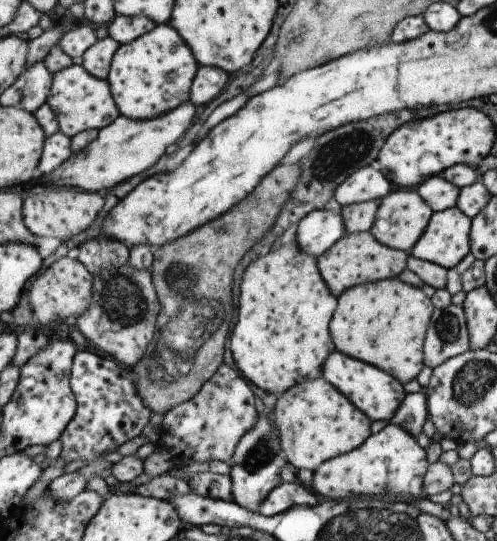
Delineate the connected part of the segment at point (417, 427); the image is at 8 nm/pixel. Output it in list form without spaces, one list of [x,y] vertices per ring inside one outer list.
[[[422,391],[406,394],[392,416],[391,422],[416,439],[422,433],[421,426],[427,417],[427,403]]]

